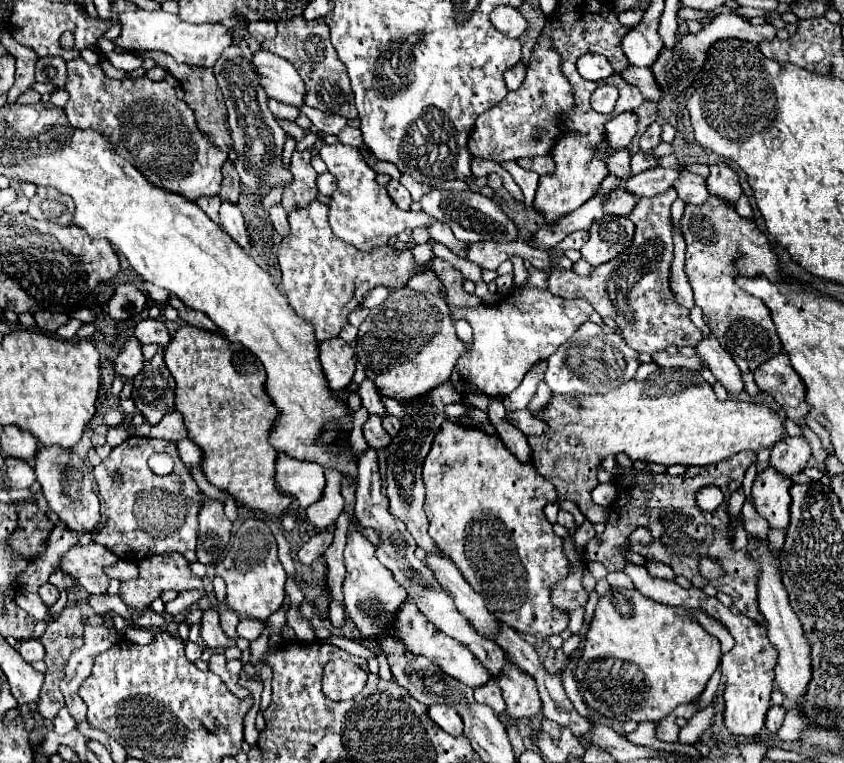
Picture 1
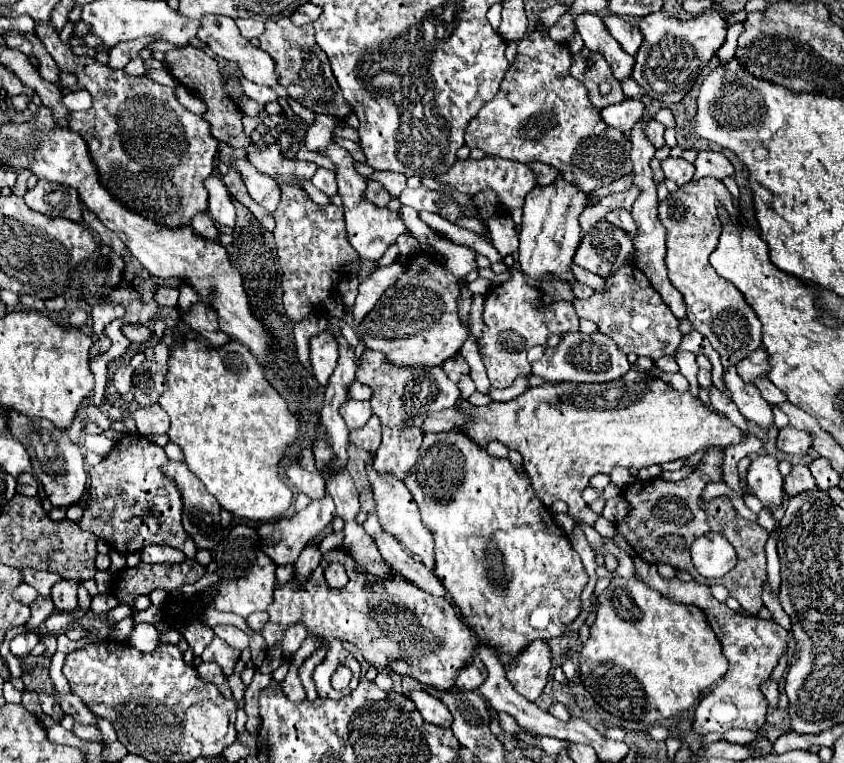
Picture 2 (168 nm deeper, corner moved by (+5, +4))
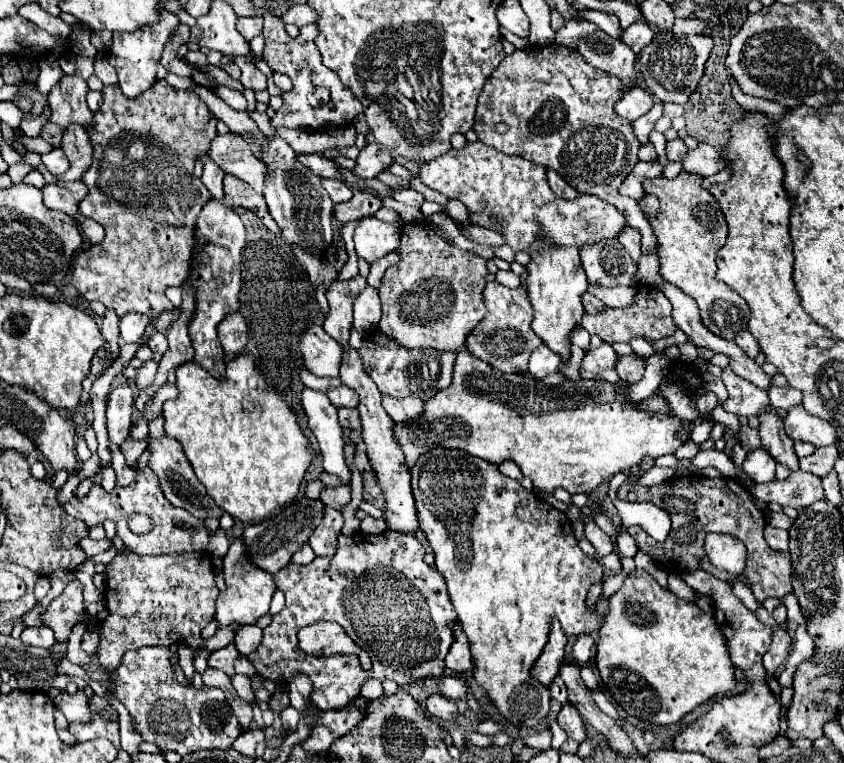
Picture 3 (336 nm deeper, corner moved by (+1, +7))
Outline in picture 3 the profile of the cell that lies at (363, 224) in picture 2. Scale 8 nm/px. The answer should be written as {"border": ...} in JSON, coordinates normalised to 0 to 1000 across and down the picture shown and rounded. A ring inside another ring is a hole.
{"border":[[[432,283],[423,294],[418,315],[423,336],[440,346],[470,325],[470,317],[475,315],[475,299],[444,283]]]}

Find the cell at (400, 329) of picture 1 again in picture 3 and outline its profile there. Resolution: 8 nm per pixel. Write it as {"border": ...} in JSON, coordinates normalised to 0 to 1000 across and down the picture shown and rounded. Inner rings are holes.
{"border":[[[504,291],[477,296],[473,317],[475,341],[461,351],[449,375],[454,414],[449,433],[480,456],[515,456],[541,461],[558,433],[575,414],[575,341],[560,330],[527,317]]]}

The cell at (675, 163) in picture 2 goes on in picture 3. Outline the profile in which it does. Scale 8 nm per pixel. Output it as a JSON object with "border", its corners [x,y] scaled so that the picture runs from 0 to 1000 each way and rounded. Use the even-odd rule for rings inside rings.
{"border":[[[800,181],[800,183],[790,186],[790,204],[793,204],[795,212],[807,212],[809,204],[812,204],[812,199],[814,199],[814,194],[812,194],[812,189],[809,189],[807,181]]]}

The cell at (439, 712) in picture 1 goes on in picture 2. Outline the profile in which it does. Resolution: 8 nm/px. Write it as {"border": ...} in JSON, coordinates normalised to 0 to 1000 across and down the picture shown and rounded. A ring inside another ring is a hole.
{"border":[[[489,906],[487,913],[489,913],[489,921],[494,924],[494,932],[501,937],[504,945],[520,950],[520,953],[534,953],[537,937],[525,924],[523,916],[518,916],[518,913],[513,913],[511,908],[504,908],[504,906]]]}

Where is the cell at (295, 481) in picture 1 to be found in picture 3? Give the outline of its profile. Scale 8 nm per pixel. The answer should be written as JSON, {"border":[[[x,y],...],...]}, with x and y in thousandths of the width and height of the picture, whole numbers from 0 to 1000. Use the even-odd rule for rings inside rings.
{"border":[[[385,637],[380,645],[380,658],[397,668],[404,668],[409,661],[414,661],[414,655],[416,655],[414,637],[399,637],[399,640]]]}

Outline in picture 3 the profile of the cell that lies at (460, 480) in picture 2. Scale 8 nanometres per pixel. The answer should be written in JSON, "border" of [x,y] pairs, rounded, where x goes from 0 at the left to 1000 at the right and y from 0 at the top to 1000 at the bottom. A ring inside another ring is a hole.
{"border":[[[513,587],[499,595],[492,611],[487,611],[487,637],[499,695],[513,718],[518,747],[530,763],[534,789],[546,813],[546,826],[558,841],[563,891],[575,902],[601,944],[636,952],[650,936],[653,912],[646,899],[627,889],[627,878],[648,844],[655,810],[667,818],[672,836],[710,826],[714,813],[705,802],[693,799],[693,781],[705,763],[705,744],[712,744],[712,739],[688,723],[677,684],[667,684],[667,671],[660,671],[636,647],[622,642],[615,629],[596,624],[582,606],[572,606],[549,590]]]}

